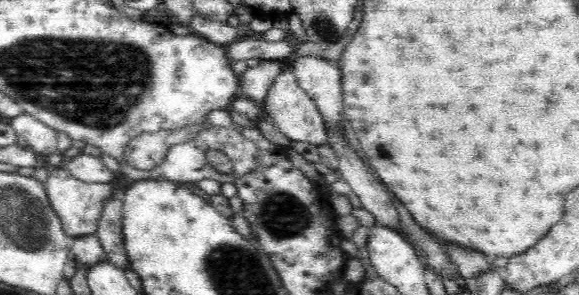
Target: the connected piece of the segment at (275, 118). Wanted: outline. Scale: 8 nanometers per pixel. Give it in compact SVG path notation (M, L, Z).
M290 71L280 73L272 83L266 101L262 105L268 112L268 120L272 121L289 139L306 141L315 145L327 142L322 115L318 112L314 101L300 88L294 73Z

